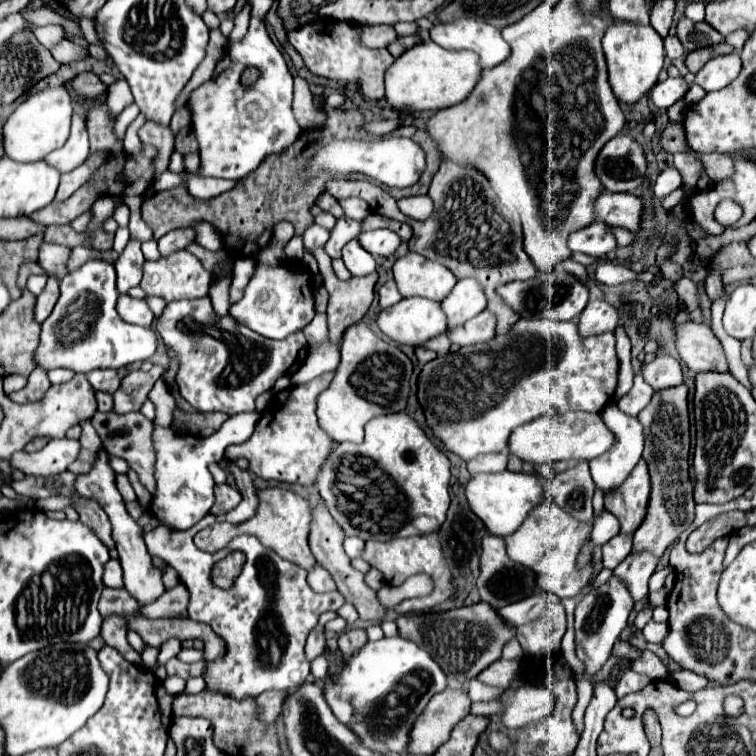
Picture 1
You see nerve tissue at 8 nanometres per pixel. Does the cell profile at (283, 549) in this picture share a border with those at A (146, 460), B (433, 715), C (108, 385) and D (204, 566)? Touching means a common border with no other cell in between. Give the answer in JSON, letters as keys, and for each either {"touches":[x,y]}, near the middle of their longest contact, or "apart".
{"A":"apart","B":"apart","C":"apart","D":{"touches":[275,551]}}

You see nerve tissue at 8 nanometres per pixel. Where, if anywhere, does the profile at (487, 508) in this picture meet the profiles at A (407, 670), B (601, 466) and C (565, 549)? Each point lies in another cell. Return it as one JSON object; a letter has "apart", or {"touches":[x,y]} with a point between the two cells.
{"A":"apart","B":"apart","C":{"touches":[527,516]}}

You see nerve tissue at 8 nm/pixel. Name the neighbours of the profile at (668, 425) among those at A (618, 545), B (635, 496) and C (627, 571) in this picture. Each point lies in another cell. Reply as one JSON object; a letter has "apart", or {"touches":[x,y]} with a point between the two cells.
{"A":{"touches":[632,542]},"B":{"touches":[649,493]},"C":{"touches":[647,550]}}

